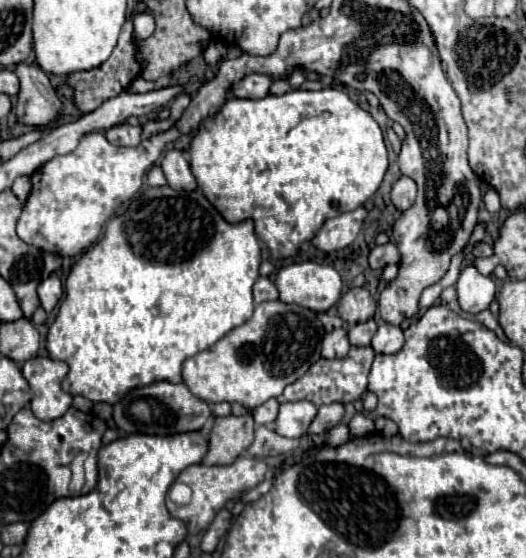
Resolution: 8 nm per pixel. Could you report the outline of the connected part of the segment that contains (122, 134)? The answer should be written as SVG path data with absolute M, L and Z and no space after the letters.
M128 123L122 125L114 125L108 131L104 131L106 139L110 139L110 143L118 145L118 147L136 147L140 145L140 127L132 127Z

